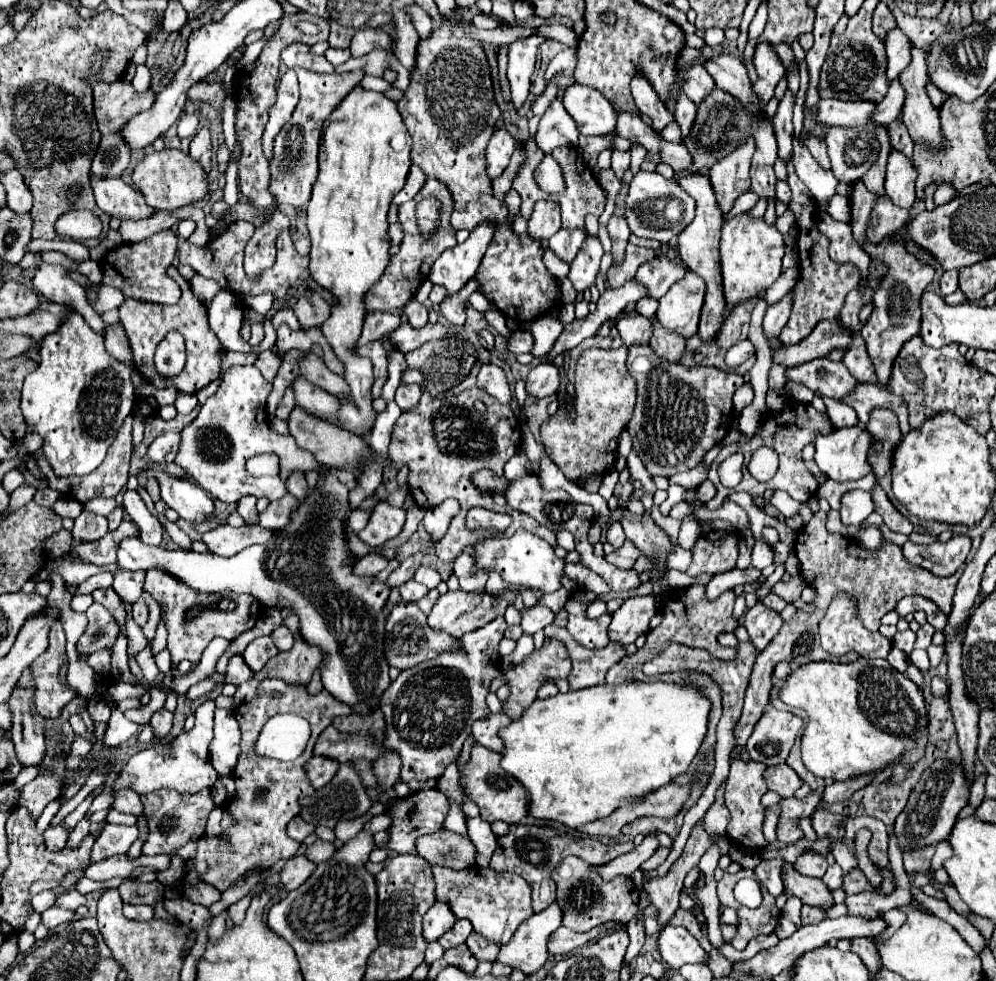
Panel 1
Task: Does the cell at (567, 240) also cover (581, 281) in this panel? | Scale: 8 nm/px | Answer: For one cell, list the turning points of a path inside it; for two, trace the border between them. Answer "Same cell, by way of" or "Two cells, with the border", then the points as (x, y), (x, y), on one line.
Two cells, with the border (570, 266), (573, 264), (573, 261), (577, 258), (577, 253), (581, 250), (581, 247), (584, 246), (584, 242), (587, 236)

